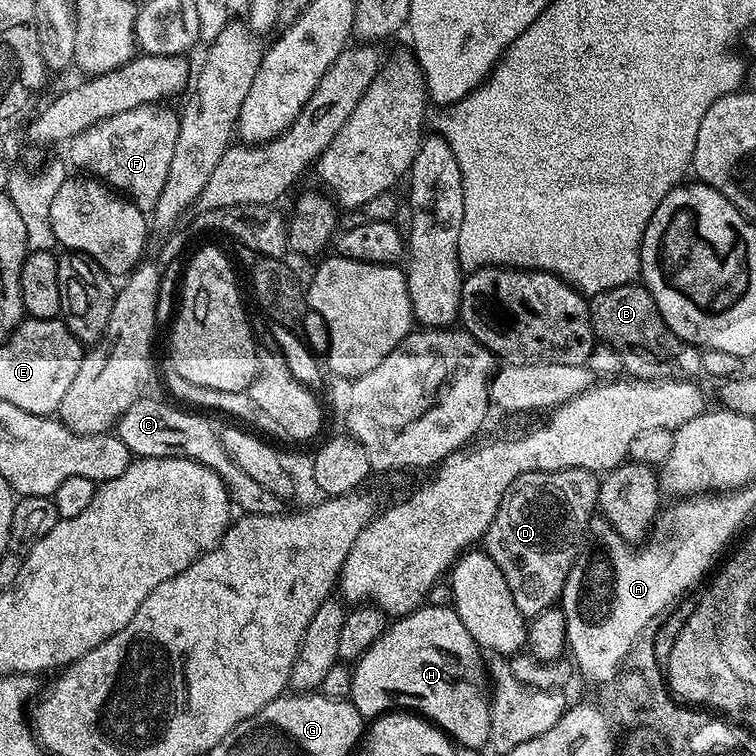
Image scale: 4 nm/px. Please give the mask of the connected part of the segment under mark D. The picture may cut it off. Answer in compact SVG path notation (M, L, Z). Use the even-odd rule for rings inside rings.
M563 468L553 472L522 474L502 498L498 514L494 514L494 522L490 522L488 533L484 535L482 548L490 558L494 558L498 570L502 570L506 586L510 586L510 594L514 594L514 606L518 606L525 618L537 616L542 609L553 607L559 601L566 574L576 560L589 523L597 511L599 488L597 473L581 468Z

